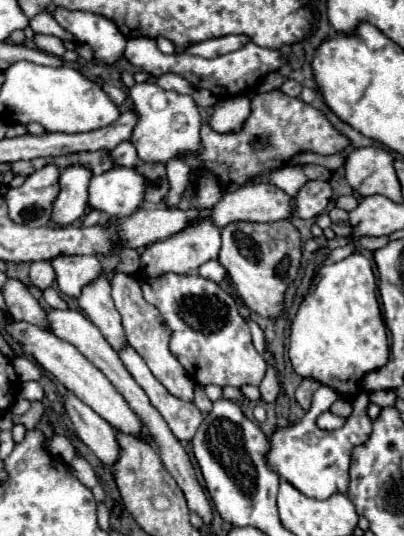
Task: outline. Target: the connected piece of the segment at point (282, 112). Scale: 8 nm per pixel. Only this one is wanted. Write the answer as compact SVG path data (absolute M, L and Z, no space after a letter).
M280 90L262 92L252 100L252 114L244 122L240 132L218 134L208 124L202 126L202 154L188 156L184 162L196 172L198 168L208 168L220 176L220 182L226 186L230 182L238 182L244 186L252 176L276 170L288 160L292 160L300 152L316 152L316 154L338 154L348 146L348 138L342 136L326 116L302 102L300 98L284 96Z

